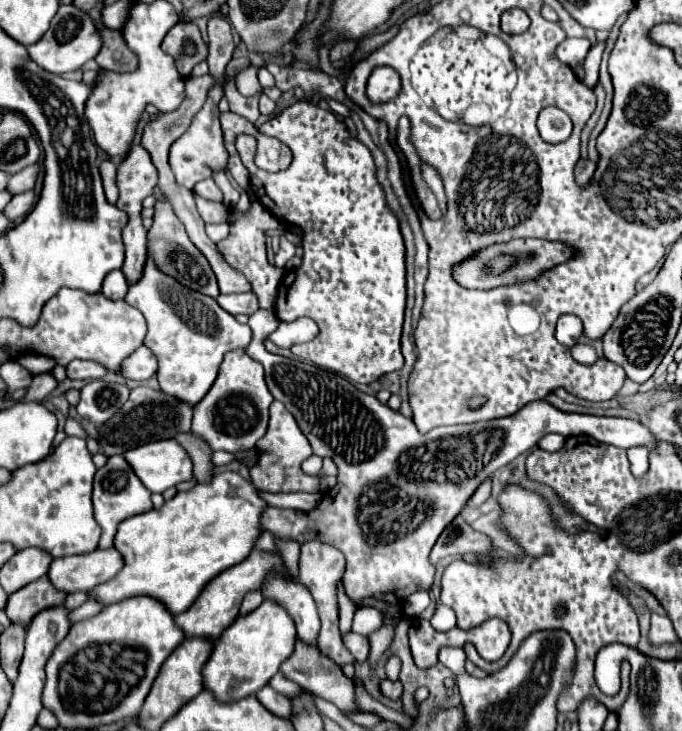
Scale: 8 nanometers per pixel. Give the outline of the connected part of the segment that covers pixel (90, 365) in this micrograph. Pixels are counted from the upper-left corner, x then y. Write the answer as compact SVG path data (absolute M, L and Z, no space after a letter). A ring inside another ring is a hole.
M71 361L67 365L67 377L69 379L101 379L107 375L107 369L95 361Z

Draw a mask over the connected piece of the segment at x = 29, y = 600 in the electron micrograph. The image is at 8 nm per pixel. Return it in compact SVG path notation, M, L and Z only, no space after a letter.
M41 577L21 587L17 593L9 595L5 603L5 613L13 623L29 625L37 613L61 605L63 599L65 599L65 593L57 591L47 577Z

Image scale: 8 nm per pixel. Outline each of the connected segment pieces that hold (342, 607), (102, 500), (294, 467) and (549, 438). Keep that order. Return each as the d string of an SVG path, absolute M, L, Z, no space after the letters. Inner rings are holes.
M341 583L337 585L337 591L339 591L339 629L341 629L341 633L347 633L351 629L351 619L353 619L353 613L355 613L355 605L345 595Z
M113 455L95 473L93 507L95 507L95 519L103 529L103 535L99 539L99 547L109 549L109 547L113 547L113 537L117 533L117 525L127 517L133 517L133 515L139 515L139 513L153 509L153 503L151 503L151 493L139 481L139 477L133 473L133 469L129 469L129 463L125 461L125 457Z
M273 401L271 405L271 419L269 419L269 429L261 441L257 441L257 453L259 461L251 469L251 483L257 489L263 491L273 491L273 493L307 492L318 493L320 490L319 477L309 477L301 471L301 463L311 455L311 445L307 437L301 433L295 417L285 409L281 401Z
M549 433L537 443L537 447L543 451L559 451L563 445L565 445L565 437L559 433Z

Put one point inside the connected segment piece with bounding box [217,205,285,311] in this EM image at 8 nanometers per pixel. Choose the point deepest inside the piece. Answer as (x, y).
(244, 249)

